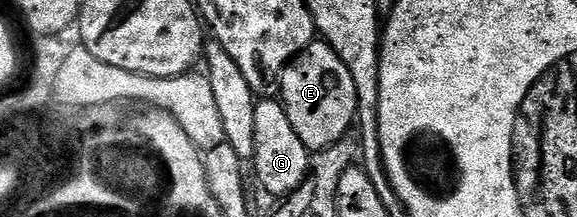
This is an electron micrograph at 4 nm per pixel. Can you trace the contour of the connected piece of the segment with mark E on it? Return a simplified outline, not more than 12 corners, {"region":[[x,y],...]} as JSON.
{"region":[[324,41],[279,80],[299,141],[337,147],[357,117],[355,81]]}

